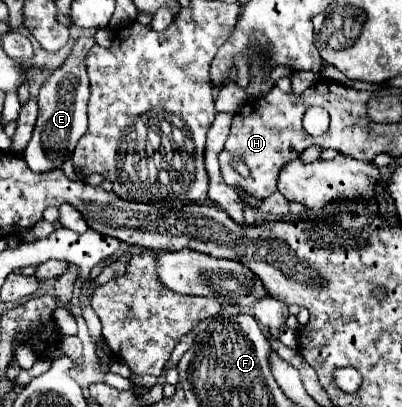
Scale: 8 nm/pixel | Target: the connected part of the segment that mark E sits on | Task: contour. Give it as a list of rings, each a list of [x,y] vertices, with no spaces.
[[[94,38],[76,40],[66,62],[60,68],[56,68],[40,88],[40,96],[38,96],[40,114],[36,120],[32,140],[30,140],[28,148],[24,150],[24,160],[28,162],[32,172],[42,174],[46,170],[60,168],[72,156],[78,140],[86,134],[86,128],[88,128],[86,106],[88,106],[90,90],[88,90],[84,58],[92,46],[94,46]]]

